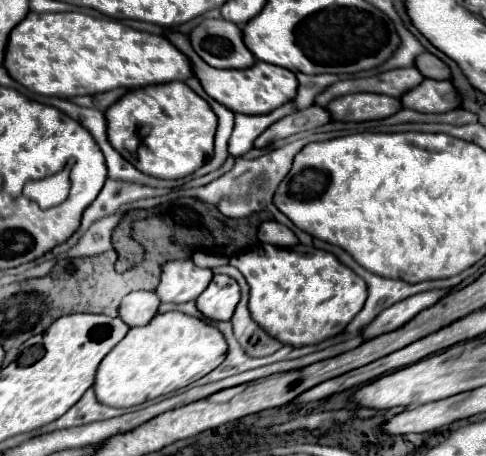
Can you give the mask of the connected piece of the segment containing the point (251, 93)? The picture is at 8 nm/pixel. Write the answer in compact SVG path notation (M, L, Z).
M168 33L168 39L174 43L174 47L182 49L184 55L190 59L192 65L192 73L194 77L198 77L198 81L202 83L204 91L218 103L222 103L224 107L228 107L234 113L248 113L248 115L260 115L260 113L270 113L276 107L292 101L296 97L296 89L298 89L298 81L296 75L284 67L276 67L272 63L264 63L258 61L254 63L254 67L248 69L214 69L210 65L206 65L192 49L189 38L180 33Z

